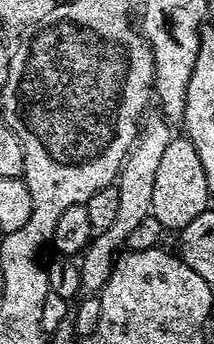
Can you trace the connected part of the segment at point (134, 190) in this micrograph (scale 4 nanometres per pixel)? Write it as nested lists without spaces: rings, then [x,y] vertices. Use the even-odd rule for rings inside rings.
[[[160,115],[144,121],[137,139],[134,141],[128,156],[125,157],[121,171],[118,172],[115,186],[119,190],[119,210],[115,214],[115,222],[107,226],[107,230],[96,233],[89,245],[79,257],[81,266],[81,286],[85,290],[100,290],[111,278],[111,270],[115,257],[128,245],[131,230],[143,222],[151,214],[151,193],[155,187],[155,173],[159,166],[159,158],[163,158],[167,150],[167,142],[171,142],[175,132],[168,120]]]

